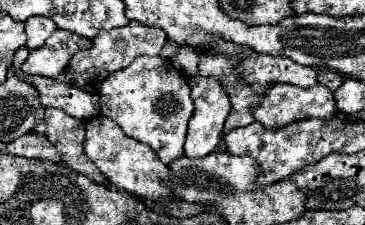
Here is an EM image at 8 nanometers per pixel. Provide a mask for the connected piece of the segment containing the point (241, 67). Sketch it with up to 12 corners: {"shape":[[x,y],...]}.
{"shape":[[205,53],[199,73],[217,77],[233,107],[223,133],[253,123],[271,83],[313,87],[315,67],[253,53],[243,61]]}

